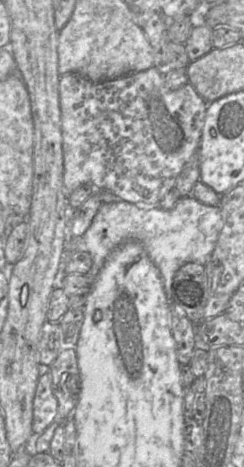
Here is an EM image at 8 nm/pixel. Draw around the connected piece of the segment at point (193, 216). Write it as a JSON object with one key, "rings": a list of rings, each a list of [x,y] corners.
{"rings":[[[192,196],[180,198],[177,204],[170,210],[164,210],[160,205],[134,204],[124,200],[102,203],[90,227],[83,236],[87,252],[91,255],[93,261],[91,269],[84,275],[88,279],[89,284],[93,285],[113,250],[128,241],[138,241],[144,246],[150,259],[159,269],[167,299],[171,302],[173,301],[172,285],[177,271],[189,262],[205,265],[211,258],[222,227],[223,220],[220,207],[205,205]]]}

